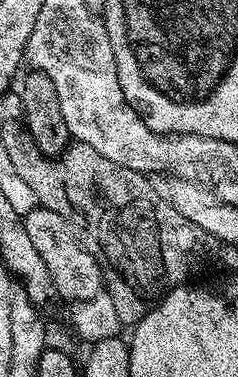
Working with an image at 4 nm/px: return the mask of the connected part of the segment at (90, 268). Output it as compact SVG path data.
M33 206L22 222L28 239L39 252L44 265L48 267L53 290L66 299L68 303L80 299L92 299L92 295L103 292L102 266L94 258L94 254L86 248L83 238L74 235L74 230L62 215L42 206Z

